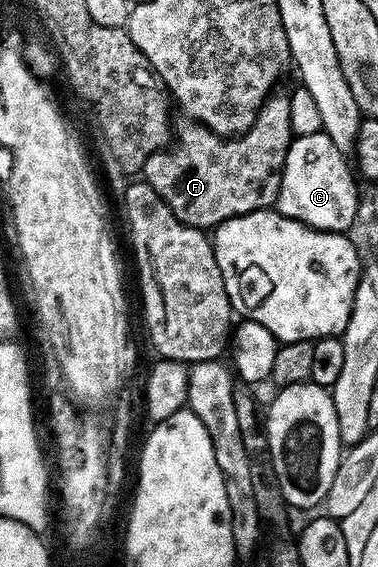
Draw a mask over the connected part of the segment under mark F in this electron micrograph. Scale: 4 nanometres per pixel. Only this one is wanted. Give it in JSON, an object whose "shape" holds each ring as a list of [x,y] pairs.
{"shape":[[[271,94],[258,111],[256,122],[242,136],[218,136],[196,120],[182,118],[172,128],[172,140],[162,151],[144,162],[140,176],[164,198],[172,214],[193,228],[213,230],[233,216],[248,210],[246,192],[234,184],[234,176],[254,176],[254,204],[258,210],[278,203],[278,191],[290,141],[294,131],[290,125],[290,97]]]}

